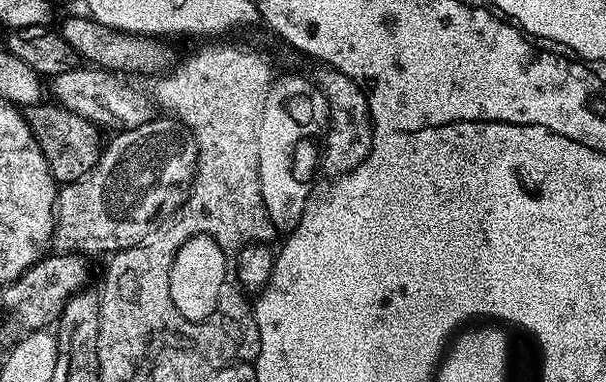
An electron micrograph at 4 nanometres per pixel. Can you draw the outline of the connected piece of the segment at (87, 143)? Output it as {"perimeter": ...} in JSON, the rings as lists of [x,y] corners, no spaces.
{"perimeter":[[[40,101],[26,108],[27,124],[45,157],[56,184],[72,183],[85,177],[95,168],[105,143],[99,140],[96,120],[81,117],[75,111],[59,106],[54,101]]]}

